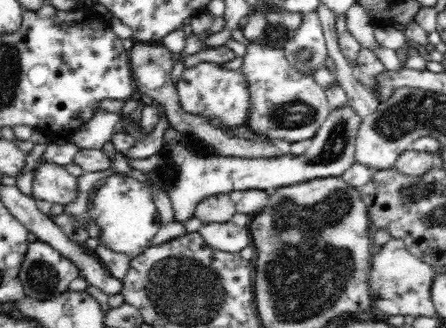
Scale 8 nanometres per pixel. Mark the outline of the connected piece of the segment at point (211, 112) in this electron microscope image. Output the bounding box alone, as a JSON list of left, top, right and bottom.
[177,62,249,130]

